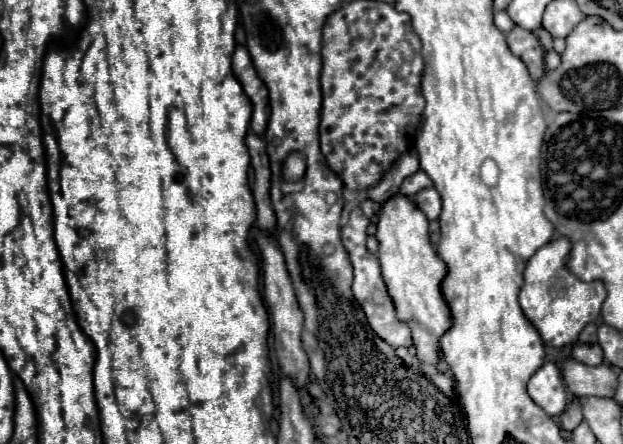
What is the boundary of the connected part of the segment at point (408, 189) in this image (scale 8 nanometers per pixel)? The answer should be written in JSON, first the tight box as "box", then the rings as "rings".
{"box":[400,170,432,196],"rings":[[[418,170],[418,174],[412,174],[410,178],[406,178],[406,182],[402,182],[400,194],[402,196],[414,196],[416,192],[420,192],[424,188],[432,188],[432,182],[422,170]]]}

